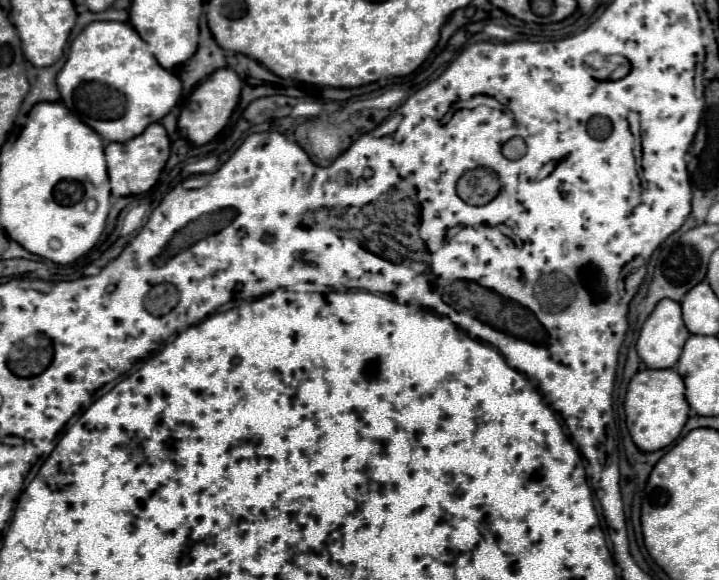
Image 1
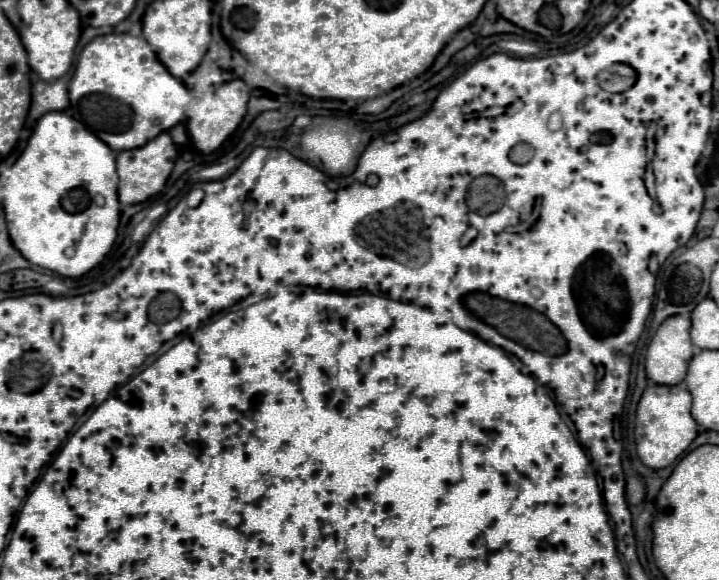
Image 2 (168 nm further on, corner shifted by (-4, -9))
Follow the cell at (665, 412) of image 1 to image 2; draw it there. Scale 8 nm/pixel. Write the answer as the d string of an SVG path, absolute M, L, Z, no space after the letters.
M651 384L645 388L637 404L637 418L635 418L637 454L645 466L655 470L665 468L687 450L687 446L699 432L699 426L689 410L691 410L691 394L683 386Z

